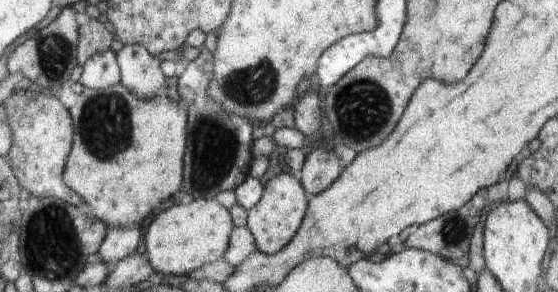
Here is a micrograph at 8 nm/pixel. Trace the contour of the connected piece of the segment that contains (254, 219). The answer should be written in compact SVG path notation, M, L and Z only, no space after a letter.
M283 173L269 180L263 189L262 200L247 211L246 227L256 240L256 247L267 255L281 251L296 235L306 218L307 196L301 184L293 178L292 173Z

